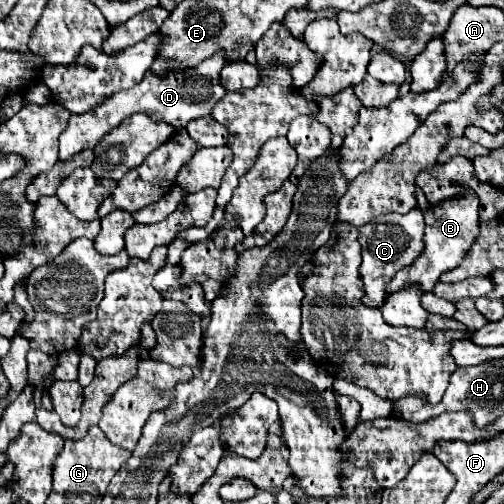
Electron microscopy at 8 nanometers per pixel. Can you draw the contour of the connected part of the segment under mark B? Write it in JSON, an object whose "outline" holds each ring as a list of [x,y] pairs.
{"outline":[[[471,193],[465,197],[457,197],[451,201],[445,201],[441,207],[433,207],[425,211],[425,251],[415,259],[413,265],[401,269],[391,283],[387,285],[387,295],[397,293],[399,289],[405,289],[407,285],[419,285],[419,289],[423,289],[423,293],[433,291],[433,285],[439,281],[439,277],[451,269],[455,269],[467,249],[471,249],[473,241],[479,235],[479,217],[477,217],[477,207],[479,207],[479,199]]]}

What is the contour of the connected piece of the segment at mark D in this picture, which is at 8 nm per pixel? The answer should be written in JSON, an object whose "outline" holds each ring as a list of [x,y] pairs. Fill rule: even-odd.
{"outline":[[[219,51],[213,57],[205,59],[199,67],[195,69],[187,69],[187,71],[173,71],[167,73],[165,77],[157,77],[151,71],[143,77],[143,81],[131,89],[113,93],[111,97],[107,97],[107,101],[103,101],[101,105],[97,105],[95,109],[83,113],[83,115],[71,115],[67,129],[61,133],[59,137],[59,159],[67,161],[71,159],[75,153],[81,153],[83,149],[95,149],[95,145],[99,143],[99,139],[103,135],[107,135],[111,129],[119,127],[119,123],[133,115],[133,113],[147,113],[153,121],[165,121],[173,127],[185,127],[191,119],[199,119],[211,113],[211,109],[215,107],[215,103],[227,93],[223,89],[223,85],[219,83],[219,71],[225,65],[225,55]],[[73,141],[77,145],[77,149],[73,149]]]}

